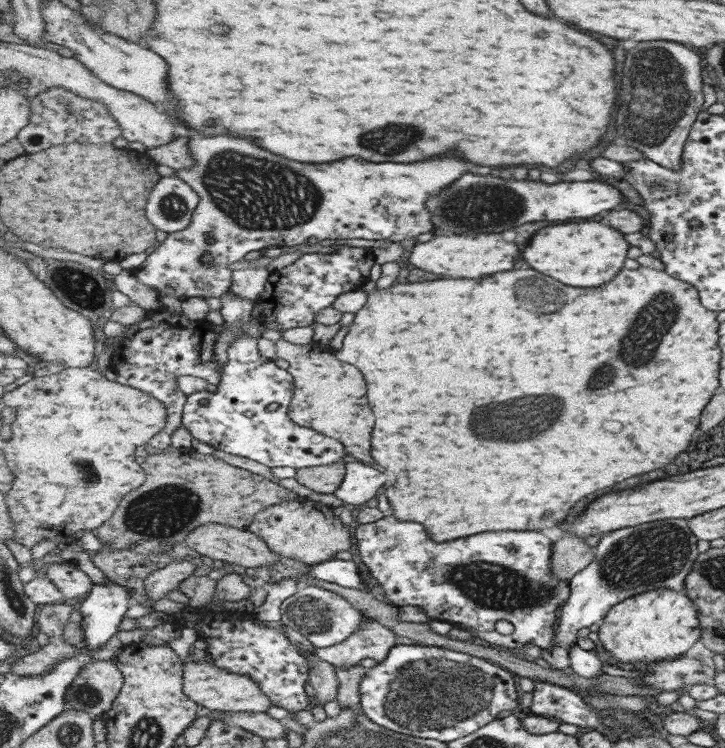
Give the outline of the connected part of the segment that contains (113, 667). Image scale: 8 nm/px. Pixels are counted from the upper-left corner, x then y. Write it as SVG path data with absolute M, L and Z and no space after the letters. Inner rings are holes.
M116 662L89 663L69 688L67 708L86 711L94 718L101 717L113 707L124 682L124 674Z

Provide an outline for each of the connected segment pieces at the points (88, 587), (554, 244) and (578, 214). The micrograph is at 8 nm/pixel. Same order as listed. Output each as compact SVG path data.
M66 561L51 564L45 576L61 590L67 600L87 600L95 588L91 578L83 570Z
M573 222L573 224L561 224L561 226L549 226L539 230L529 248L525 248L523 258L525 262L557 280L569 286L577 288L593 288L611 282L617 278L619 272L625 266L629 242L619 230L605 226L605 222Z
M467 172L440 195L432 196L426 207L432 214L433 232L455 235L499 234L527 222L591 218L597 214L603 216L609 210L619 209L623 203L626 200L617 186L599 180L545 184L533 180L503 180L499 176L479 176Z

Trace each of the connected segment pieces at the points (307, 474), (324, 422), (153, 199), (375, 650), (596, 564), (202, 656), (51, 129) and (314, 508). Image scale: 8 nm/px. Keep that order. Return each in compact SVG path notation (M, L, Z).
M333 463L298 469L296 480L303 486L319 492L319 494L334 494L346 477L346 463Z
M283 339L276 343L276 354L289 363L294 375L296 391L290 406L290 417L301 426L340 440L348 455L360 462L373 464L371 456L371 432L375 426L375 414L367 400L367 382L359 368L341 362L337 353L324 346L295 345Z
M165 176L151 193L146 215L159 231L176 233L191 226L199 203L200 196L185 179Z
M363 611L359 612L364 622L361 631L335 646L315 648L315 656L338 668L357 666L365 658L373 658L377 663L383 662L397 645L397 634L375 619L367 617Z
M669 519L648 522L639 526L615 530L606 533L596 546L595 560L581 573L571 579L571 598L562 608L562 619L558 622L558 641L553 650L542 650L542 661L557 670L569 669L572 666L570 651L577 645L577 632L581 628L589 628L597 622L605 621L615 605L629 598L657 589L673 589L684 591L686 576L693 569L697 560L696 547L698 539L687 524L686 519Z
M206 652L197 653L197 659L187 659L184 665L185 693L194 699L203 711L251 712L259 713L269 710L273 701L262 691L258 682L249 674L237 674L233 670L225 670L214 664Z
M49 87L49 90L32 96L29 103L31 116L29 124L19 132L17 141L25 154L35 154L48 148L71 142L93 142L95 144L111 144L123 137L122 127L111 116L108 107L97 100L87 100L65 90L63 87Z
M297 498L291 502L286 500L257 514L247 529L259 535L278 555L294 558L308 565L321 564L333 560L339 552L349 551L349 548L353 546L349 525L343 524L337 515L333 514L333 509L331 506L323 506L321 503L308 499Z

